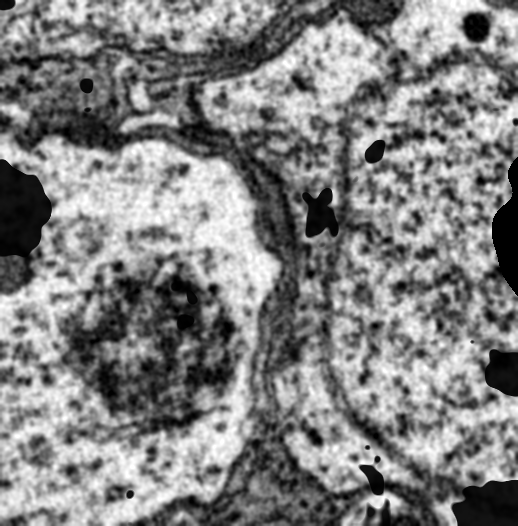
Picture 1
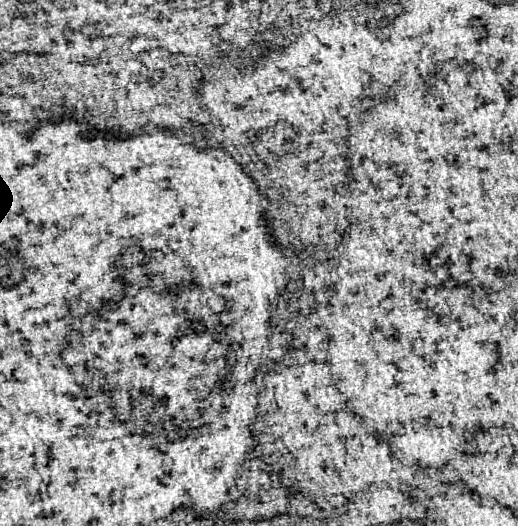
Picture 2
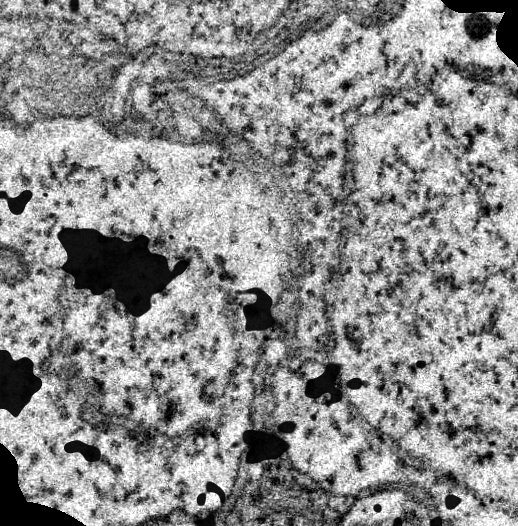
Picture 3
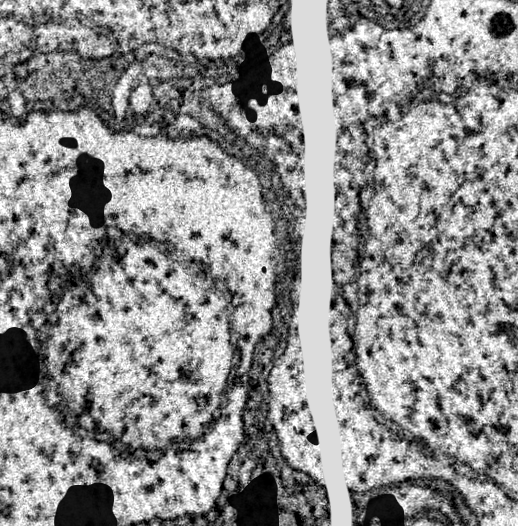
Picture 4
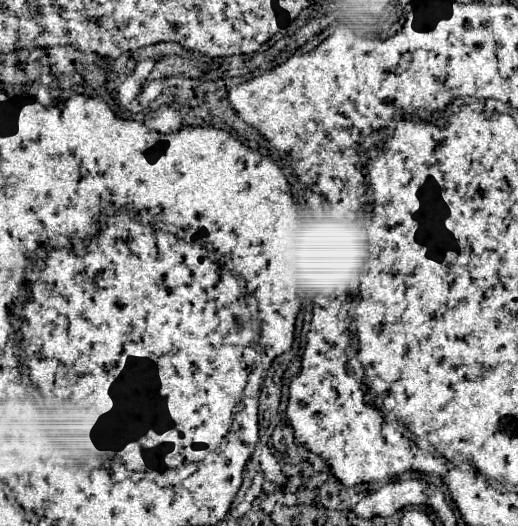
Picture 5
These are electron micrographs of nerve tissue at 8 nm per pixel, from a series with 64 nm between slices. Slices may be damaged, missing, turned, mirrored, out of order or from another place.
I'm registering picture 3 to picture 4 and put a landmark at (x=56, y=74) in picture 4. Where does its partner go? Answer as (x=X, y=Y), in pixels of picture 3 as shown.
(x=58, y=74)

